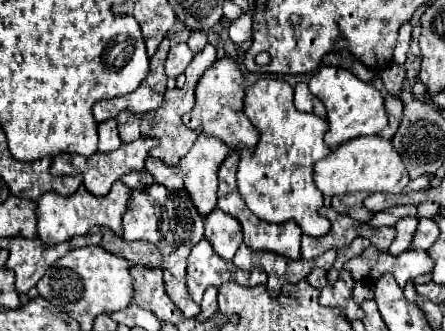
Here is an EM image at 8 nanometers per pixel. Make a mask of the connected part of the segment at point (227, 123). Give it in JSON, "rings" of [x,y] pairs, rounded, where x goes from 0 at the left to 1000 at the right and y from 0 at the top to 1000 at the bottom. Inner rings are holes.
{"rings":[[[515,169],[488,181],[447,242],[438,266],[443,314],[438,326],[411,350],[411,375],[429,393],[452,393],[465,411],[483,411],[497,429],[506,429],[519,453],[537,453],[537,441],[555,441],[560,453],[573,447],[582,405],[569,387],[569,375],[546,344],[546,224],[533,199],[533,187]]]}

